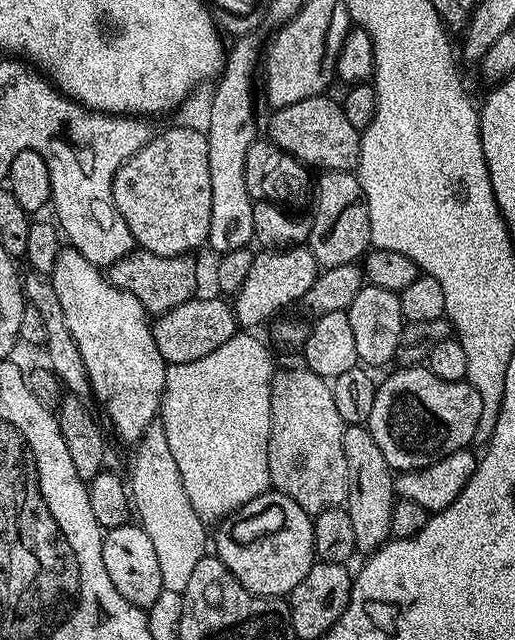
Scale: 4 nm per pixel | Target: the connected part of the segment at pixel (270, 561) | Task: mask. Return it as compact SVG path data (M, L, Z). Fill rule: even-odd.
M267 491L261 493L258 497L261 501L270 501L270 509L268 511L268 519L256 519L252 521L252 525L248 525L248 529L252 527L252 533L244 529L244 533L240 531L240 527L236 527L236 541L254 541L260 535L268 535L270 533L270 543L272 549L276 547L280 553L272 553L272 555L264 555L260 559L260 563L264 561L266 571L256 571L256 573L244 573L244 567L236 567L238 571L236 579L249 591L255 593L258 597L281 597L285 598L296 587L296 583L300 583L300 579L304 579L304 575L308 575L308 571L314 565L316 560L314 556L314 523L311 514L304 511L304 507L300 507L300 503L296 503L296 499L288 499L288 495L277 491Z

